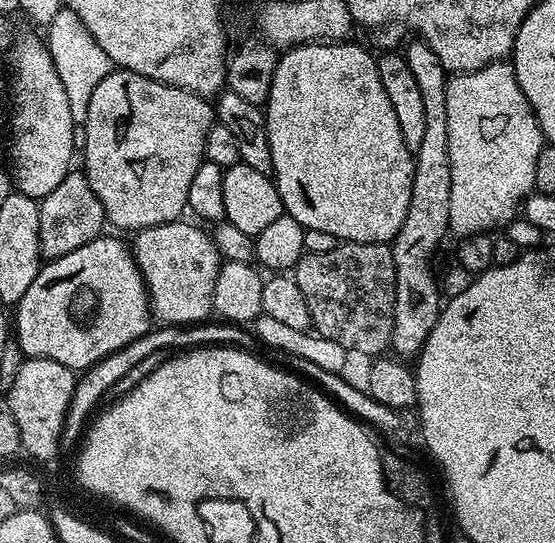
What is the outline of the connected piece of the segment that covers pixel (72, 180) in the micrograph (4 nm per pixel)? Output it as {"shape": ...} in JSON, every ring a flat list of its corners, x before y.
{"shape":[[69,170,66,177,62,177,62,182,47,195,39,200,40,212,38,213,38,241,40,242,40,254,45,260,51,261,58,257,66,257,66,253,74,253,74,249,82,249,90,241,101,238,103,227,106,227,104,210,102,203,90,189,90,181,84,176,83,170]]}

